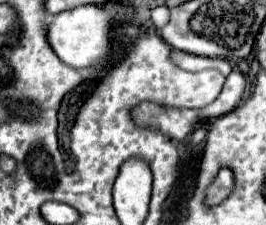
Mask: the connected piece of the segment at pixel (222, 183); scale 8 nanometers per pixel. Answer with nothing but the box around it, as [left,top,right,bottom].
[206,167,234,205]

